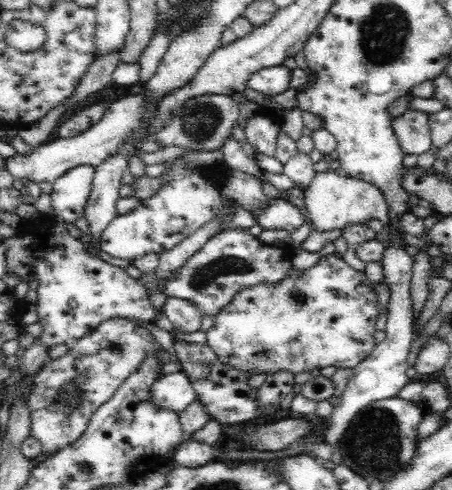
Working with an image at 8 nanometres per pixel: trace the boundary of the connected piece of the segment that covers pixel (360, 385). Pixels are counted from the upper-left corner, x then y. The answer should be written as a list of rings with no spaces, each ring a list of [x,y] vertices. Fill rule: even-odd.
[[[390,237],[388,245],[390,246],[385,248],[381,263],[382,283],[387,286],[389,292],[388,315],[384,330],[386,337],[381,343],[375,344],[374,348],[370,350],[370,354],[353,368],[346,390],[340,396],[342,402],[339,406],[334,407],[329,418],[330,426],[324,430],[323,440],[330,442],[330,444],[338,445],[342,434],[350,426],[350,421],[356,416],[357,411],[370,403],[398,396],[399,390],[410,381],[406,375],[406,369],[409,368],[406,363],[406,356],[408,356],[408,350],[410,350],[410,344],[413,340],[412,326],[415,314],[410,292],[413,256],[404,251],[405,244],[402,240],[395,240],[395,238]]]

